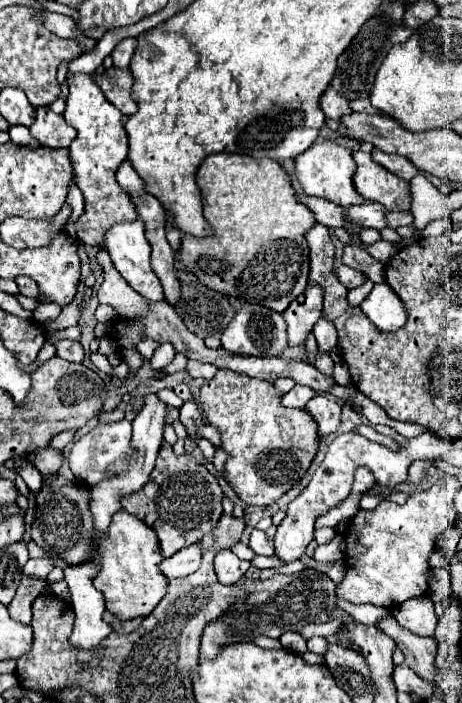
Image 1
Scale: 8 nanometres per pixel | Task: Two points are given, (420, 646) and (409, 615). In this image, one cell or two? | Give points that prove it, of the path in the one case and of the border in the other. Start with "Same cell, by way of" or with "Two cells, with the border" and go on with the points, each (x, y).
Two cells, with the border (394, 616), (396, 621), (402, 627), (408, 629), (408, 631), (412, 631), (412, 633), (420, 635), (420, 637), (435, 637)

